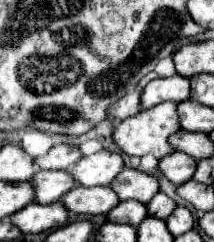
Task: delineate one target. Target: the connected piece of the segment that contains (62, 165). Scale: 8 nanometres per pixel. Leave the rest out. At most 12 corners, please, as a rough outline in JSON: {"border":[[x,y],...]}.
{"border":[[56,144],[34,158],[42,170],[66,170],[82,158],[70,144]]}

